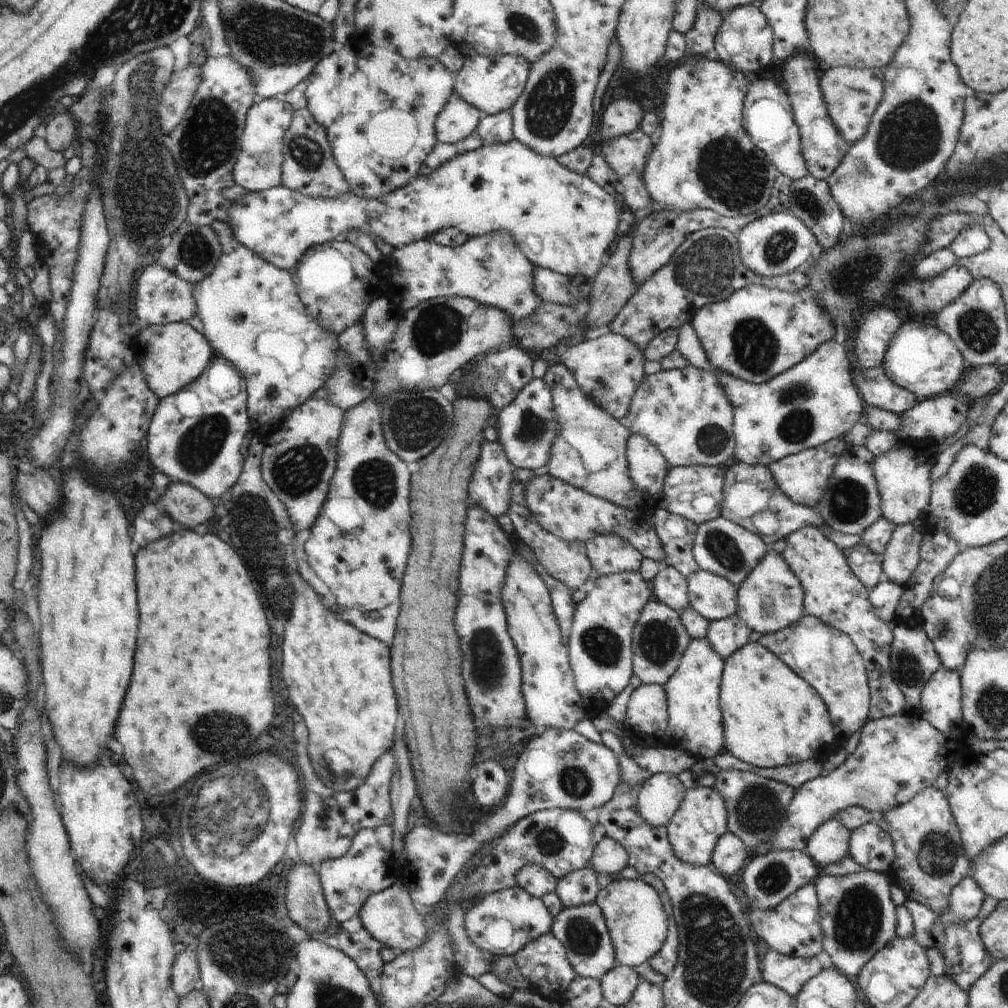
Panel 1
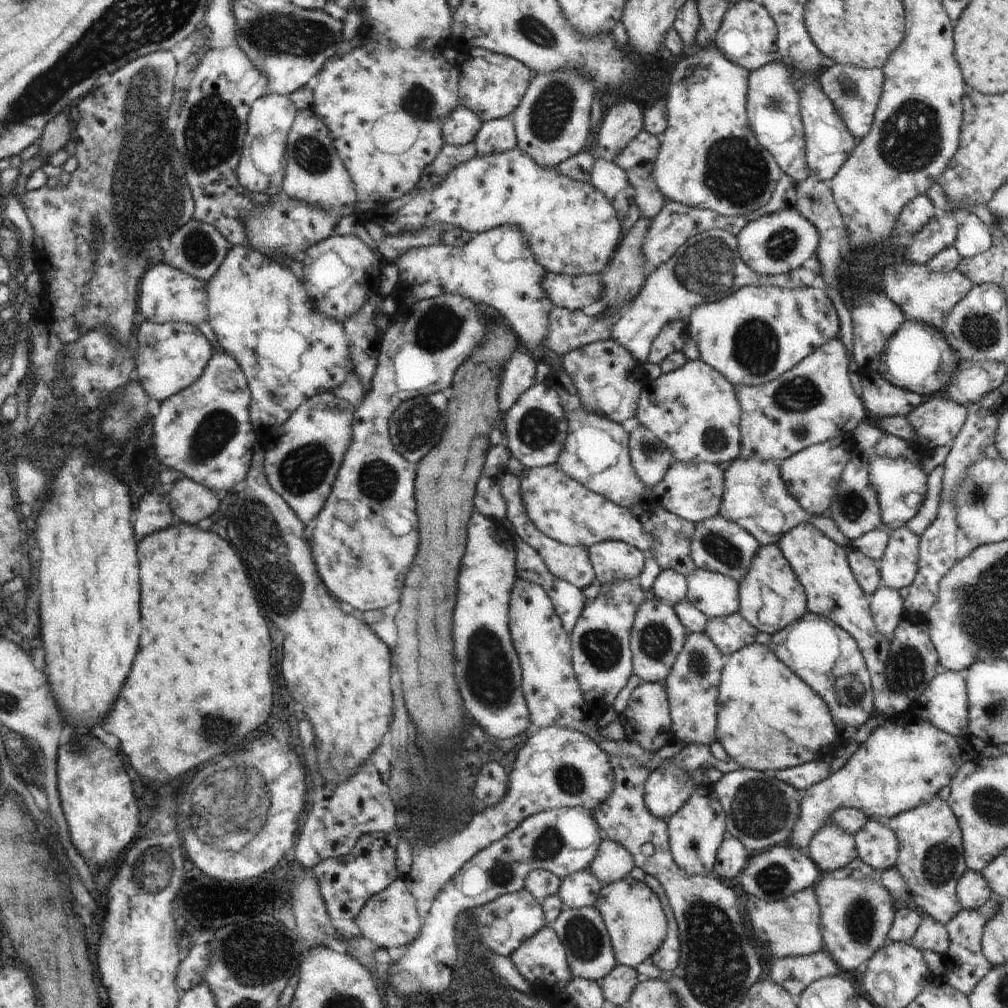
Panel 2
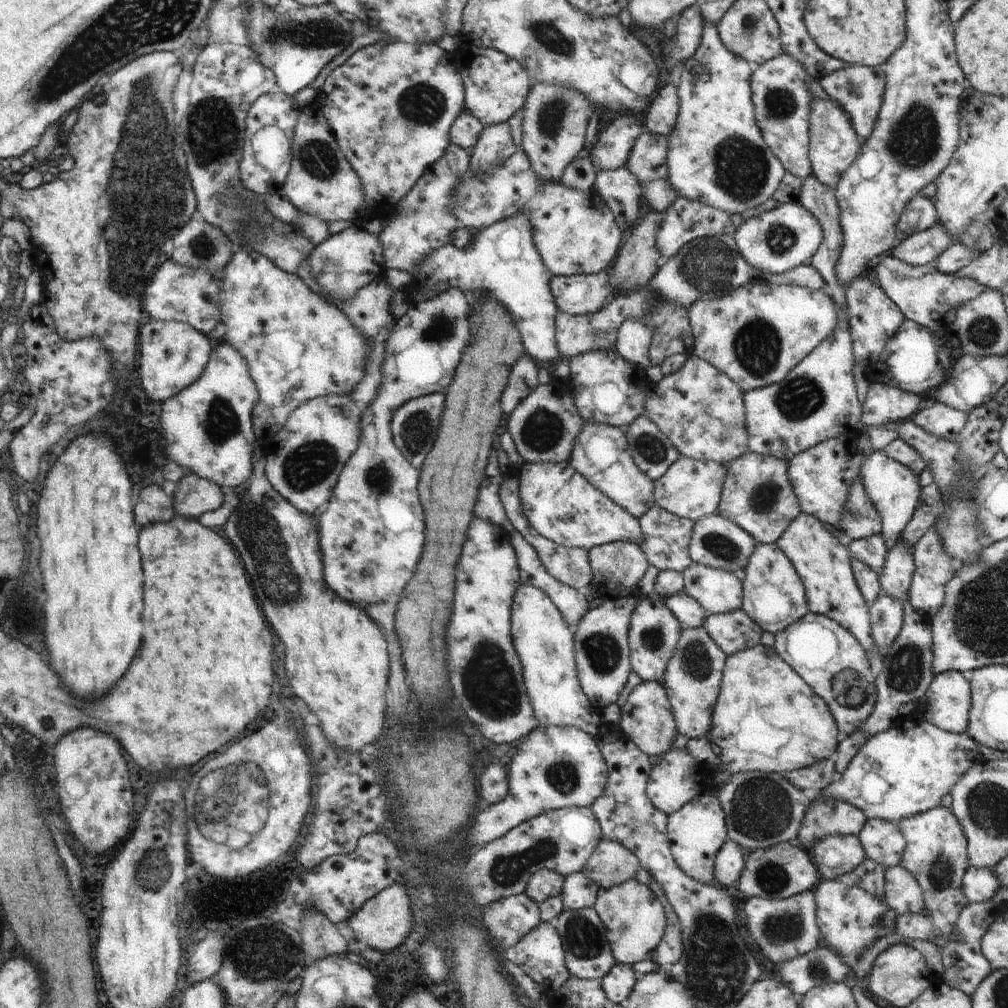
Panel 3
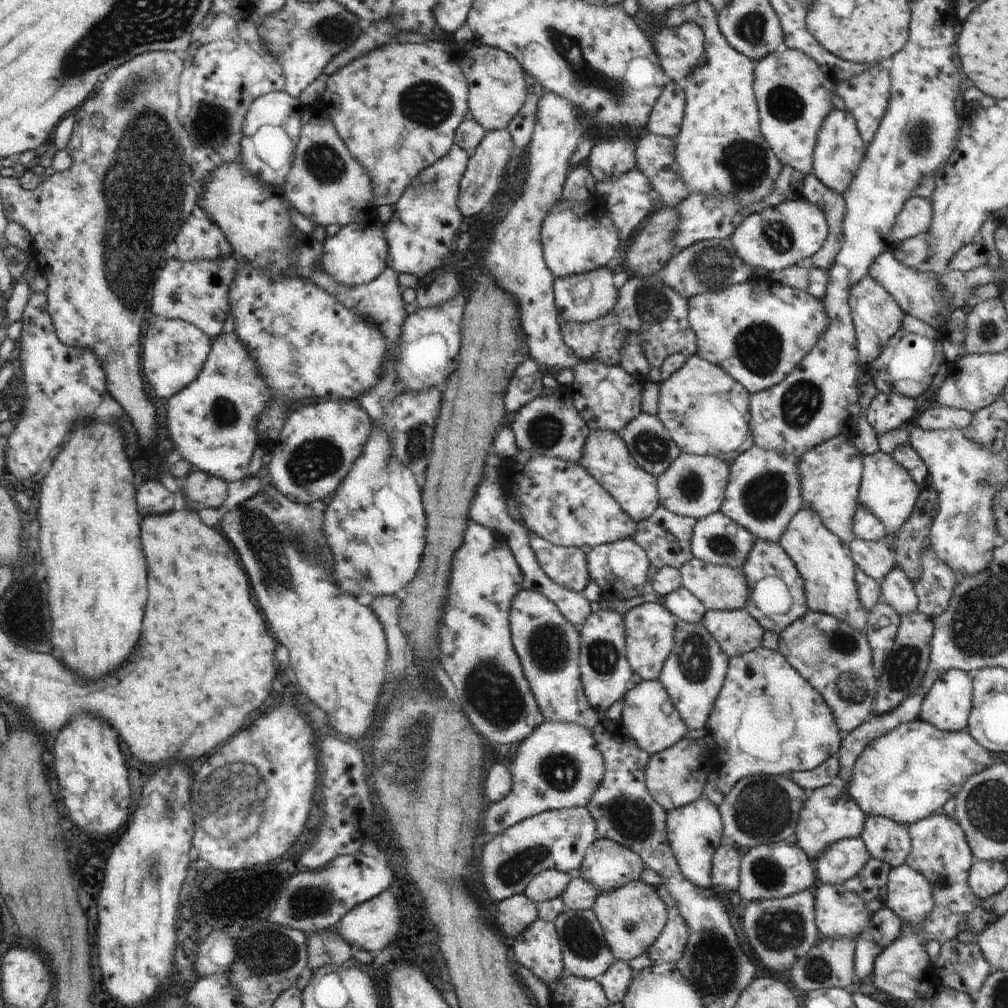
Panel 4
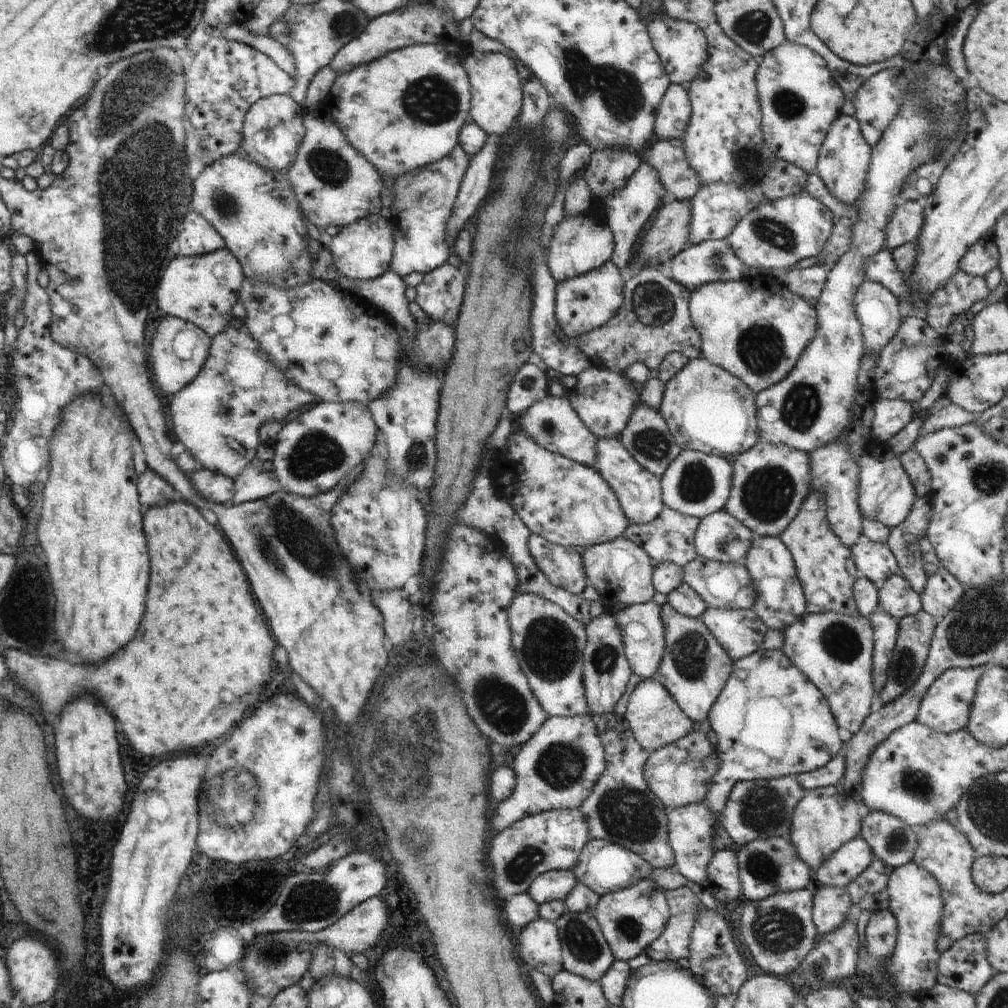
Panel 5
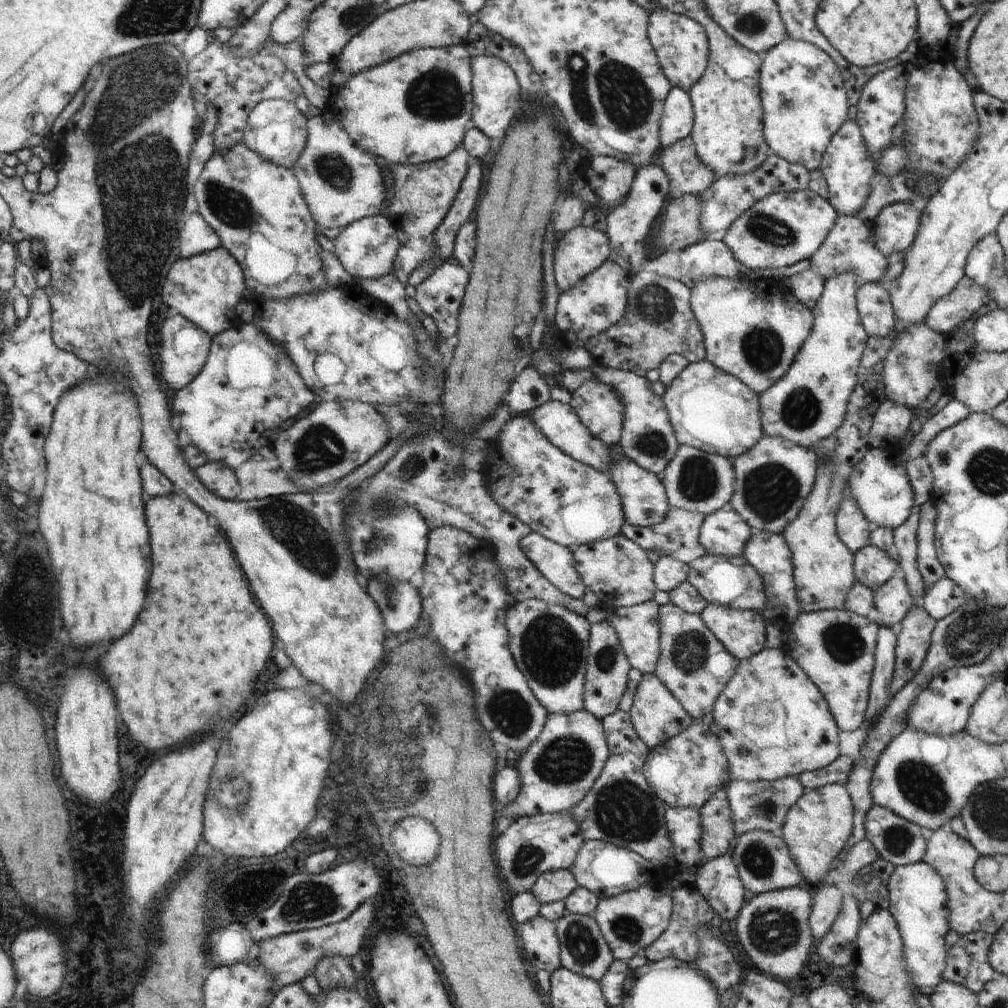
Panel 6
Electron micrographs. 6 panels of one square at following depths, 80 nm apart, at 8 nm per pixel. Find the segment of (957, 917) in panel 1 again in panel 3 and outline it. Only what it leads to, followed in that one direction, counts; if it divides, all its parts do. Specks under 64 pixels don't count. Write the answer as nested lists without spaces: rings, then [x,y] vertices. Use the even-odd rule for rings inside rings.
[[[969,867],[962,878],[962,894],[970,904],[989,902],[997,898],[1000,884],[988,868]]]

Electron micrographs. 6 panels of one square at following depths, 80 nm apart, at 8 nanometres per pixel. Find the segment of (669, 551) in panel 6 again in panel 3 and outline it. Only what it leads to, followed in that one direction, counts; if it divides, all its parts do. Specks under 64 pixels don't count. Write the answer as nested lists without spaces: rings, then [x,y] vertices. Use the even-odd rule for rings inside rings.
[[[656,504],[647,513],[644,513],[639,518],[639,526],[643,534],[639,547],[646,555],[649,564],[659,568],[660,571],[675,570],[682,572],[688,568],[693,563],[688,554],[688,547],[694,525],[695,523],[690,519],[676,516]]]

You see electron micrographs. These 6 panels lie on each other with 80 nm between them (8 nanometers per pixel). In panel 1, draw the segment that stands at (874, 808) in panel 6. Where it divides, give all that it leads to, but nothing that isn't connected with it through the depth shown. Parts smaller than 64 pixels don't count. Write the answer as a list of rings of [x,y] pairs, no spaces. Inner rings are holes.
[[[874,823],[851,830],[850,854],[866,871],[888,872],[894,860],[894,845],[890,836]]]

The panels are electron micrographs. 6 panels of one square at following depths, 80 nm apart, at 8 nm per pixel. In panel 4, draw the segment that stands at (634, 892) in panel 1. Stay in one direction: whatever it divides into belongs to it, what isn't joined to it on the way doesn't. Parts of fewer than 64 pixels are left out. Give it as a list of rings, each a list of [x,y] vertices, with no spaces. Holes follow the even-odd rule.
[[[641,879],[610,892],[599,893],[592,909],[611,953],[616,960],[625,963],[646,953],[648,947],[661,935],[667,921],[664,901],[652,885],[644,883]]]

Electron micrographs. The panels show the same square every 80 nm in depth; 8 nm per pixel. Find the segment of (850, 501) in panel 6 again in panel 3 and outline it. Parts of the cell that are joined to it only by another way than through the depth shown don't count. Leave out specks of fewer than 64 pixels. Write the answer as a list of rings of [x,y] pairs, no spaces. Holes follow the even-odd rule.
[[[846,431],[835,439],[828,439],[789,460],[788,478],[800,501],[802,513],[815,516],[823,525],[831,525],[842,534],[841,520],[846,506],[850,485],[861,474],[861,466],[866,458],[860,454],[856,443],[860,432]]]

